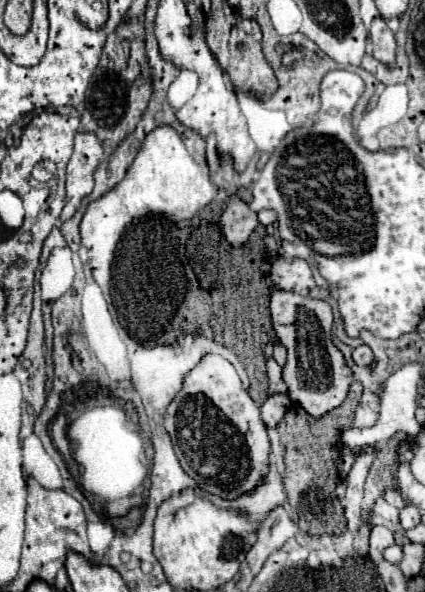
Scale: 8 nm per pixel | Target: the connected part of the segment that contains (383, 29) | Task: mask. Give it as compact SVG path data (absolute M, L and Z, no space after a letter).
M376 16L370 26L370 50L374 58L382 60L384 64L394 64L394 52L396 52L396 40L394 32L388 28L386 20L382 16Z

